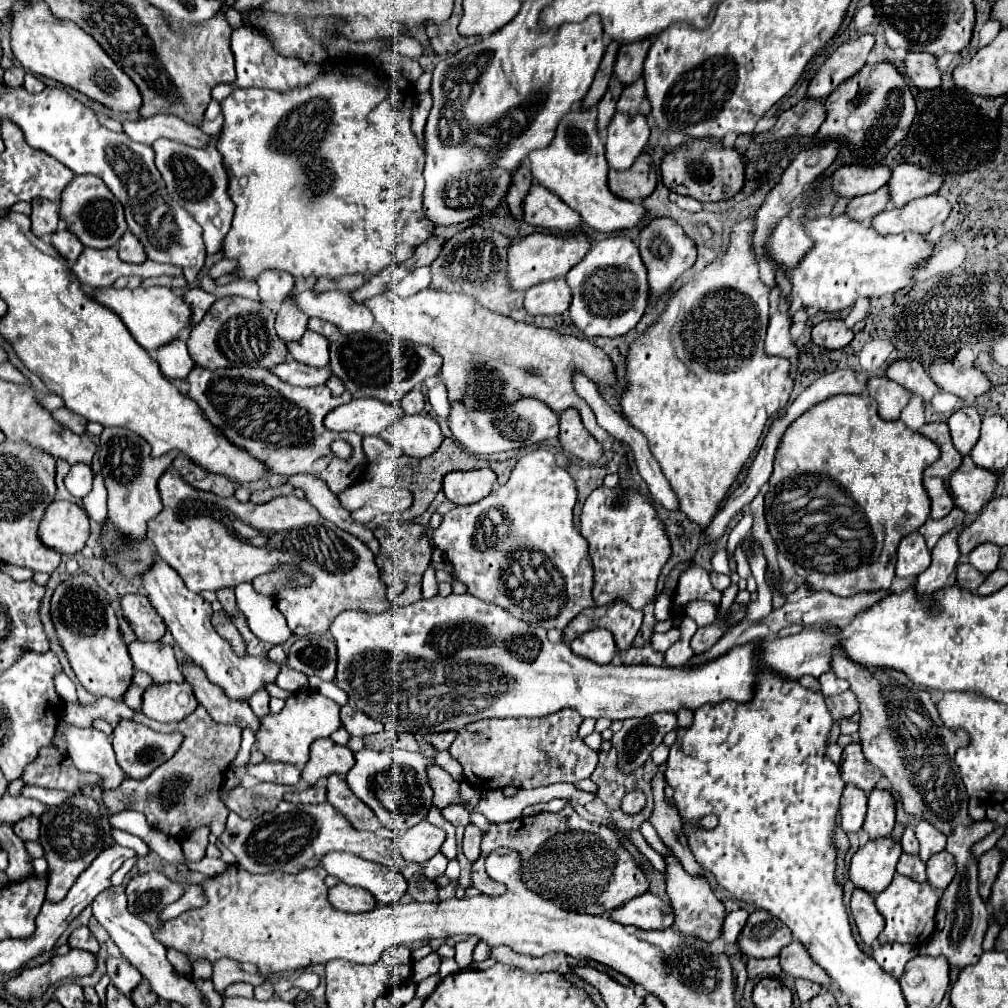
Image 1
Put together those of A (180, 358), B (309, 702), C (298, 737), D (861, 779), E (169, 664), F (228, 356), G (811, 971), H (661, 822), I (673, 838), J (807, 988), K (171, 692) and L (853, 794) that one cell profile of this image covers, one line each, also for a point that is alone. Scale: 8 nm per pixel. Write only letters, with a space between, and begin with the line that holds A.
A
B C
D
E
F
G
H I
J
K
L

